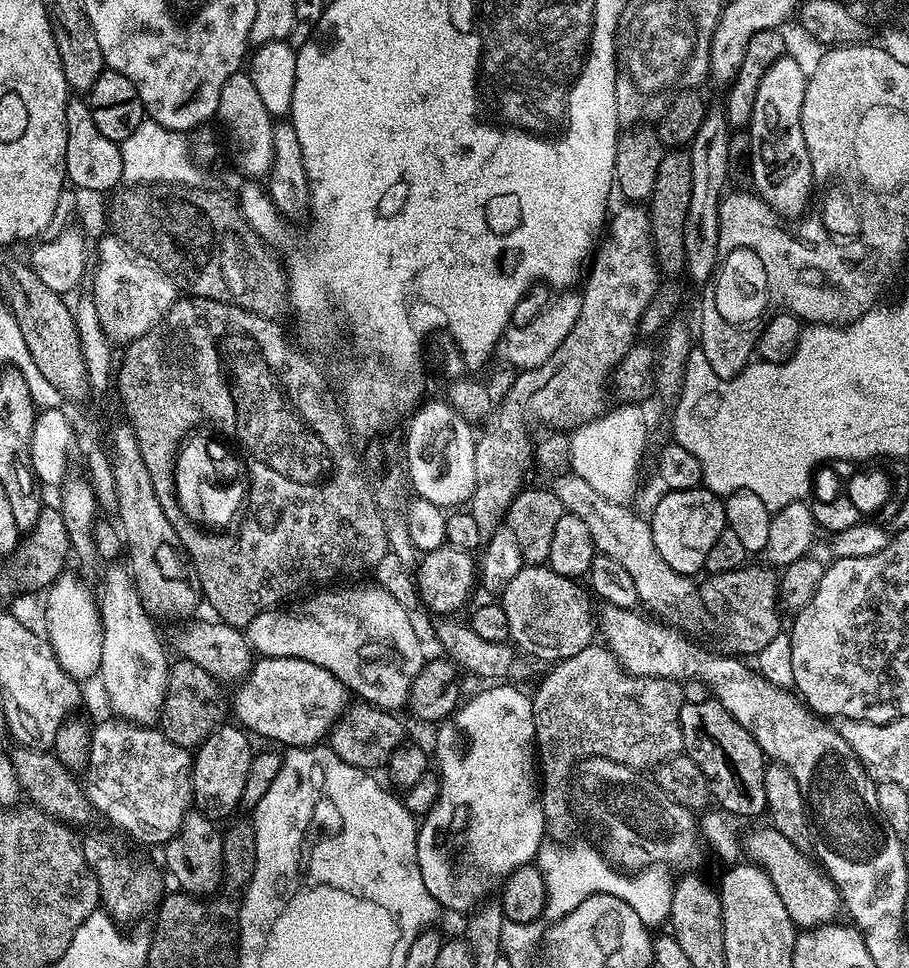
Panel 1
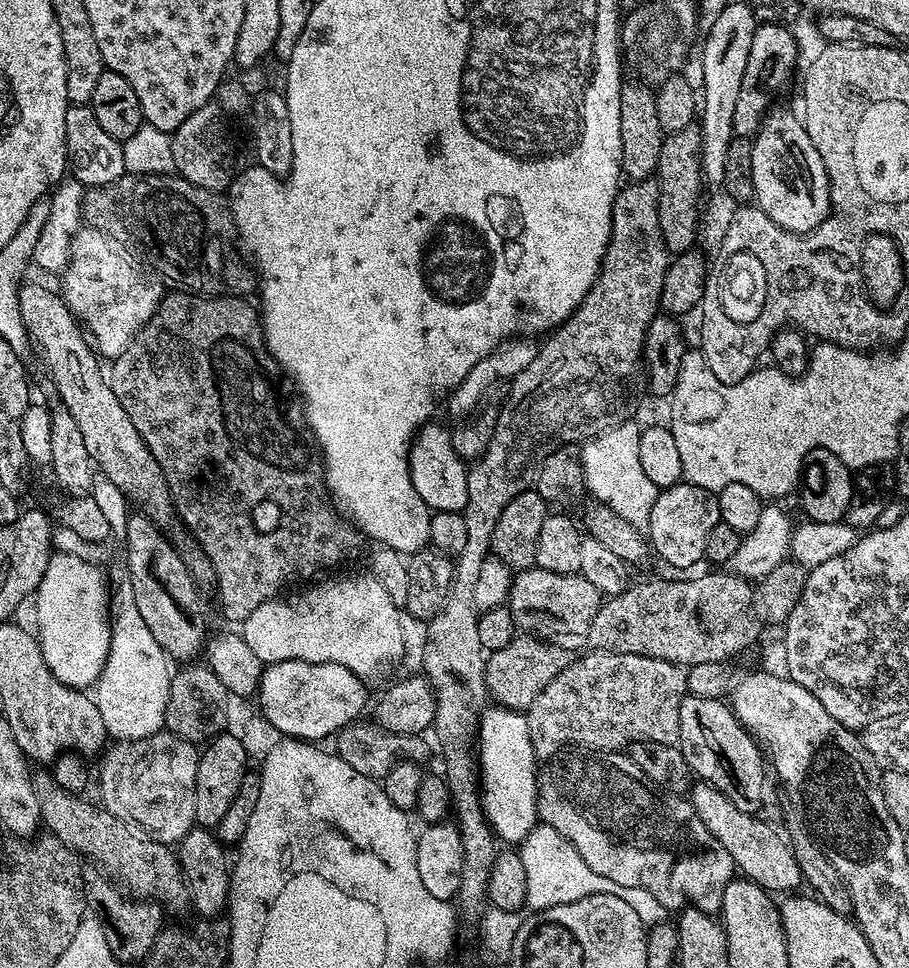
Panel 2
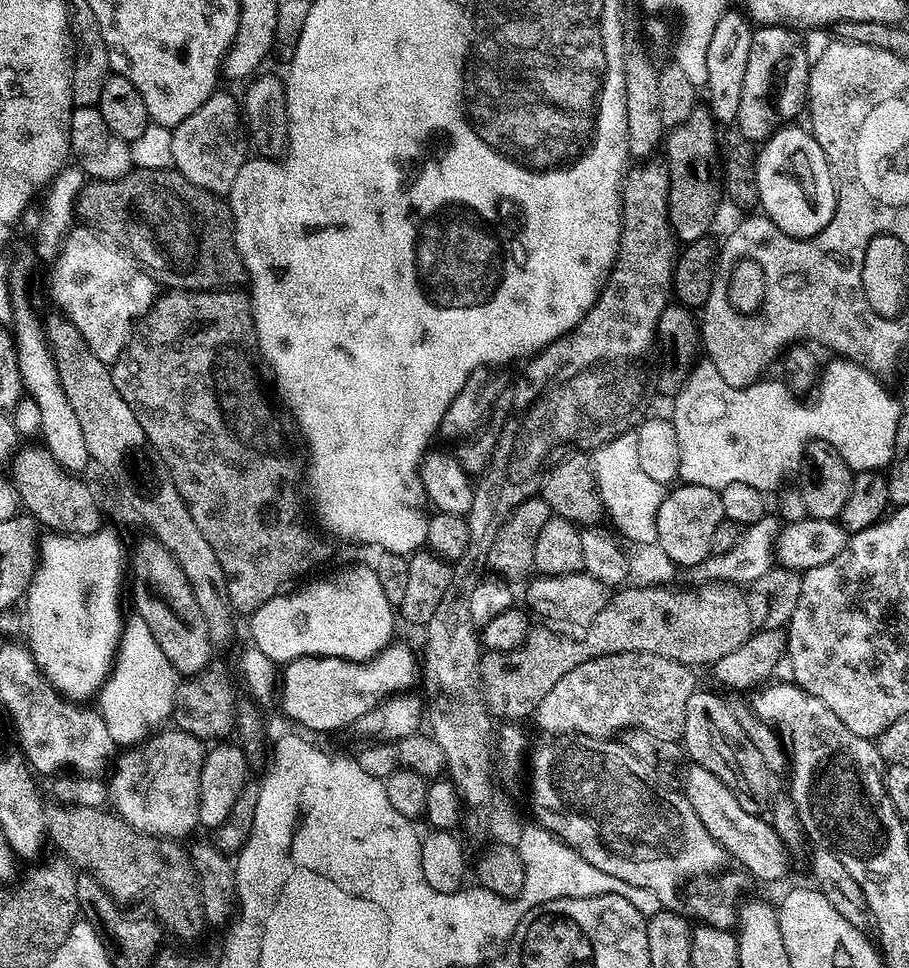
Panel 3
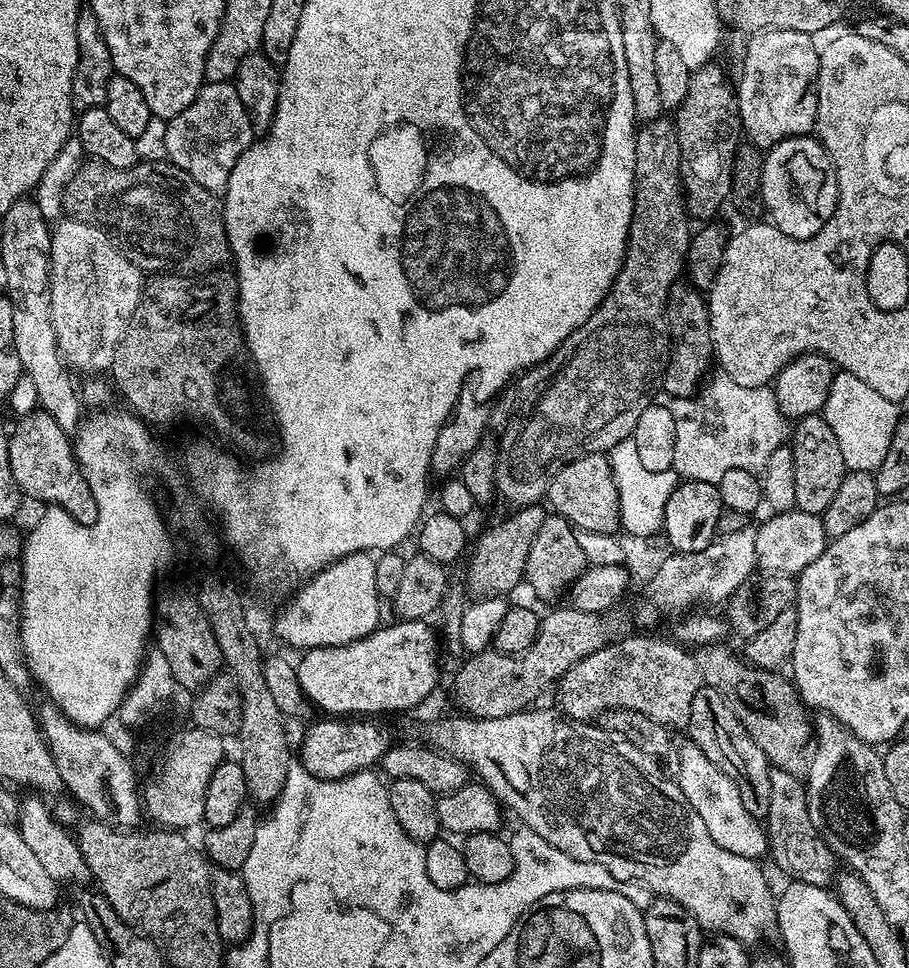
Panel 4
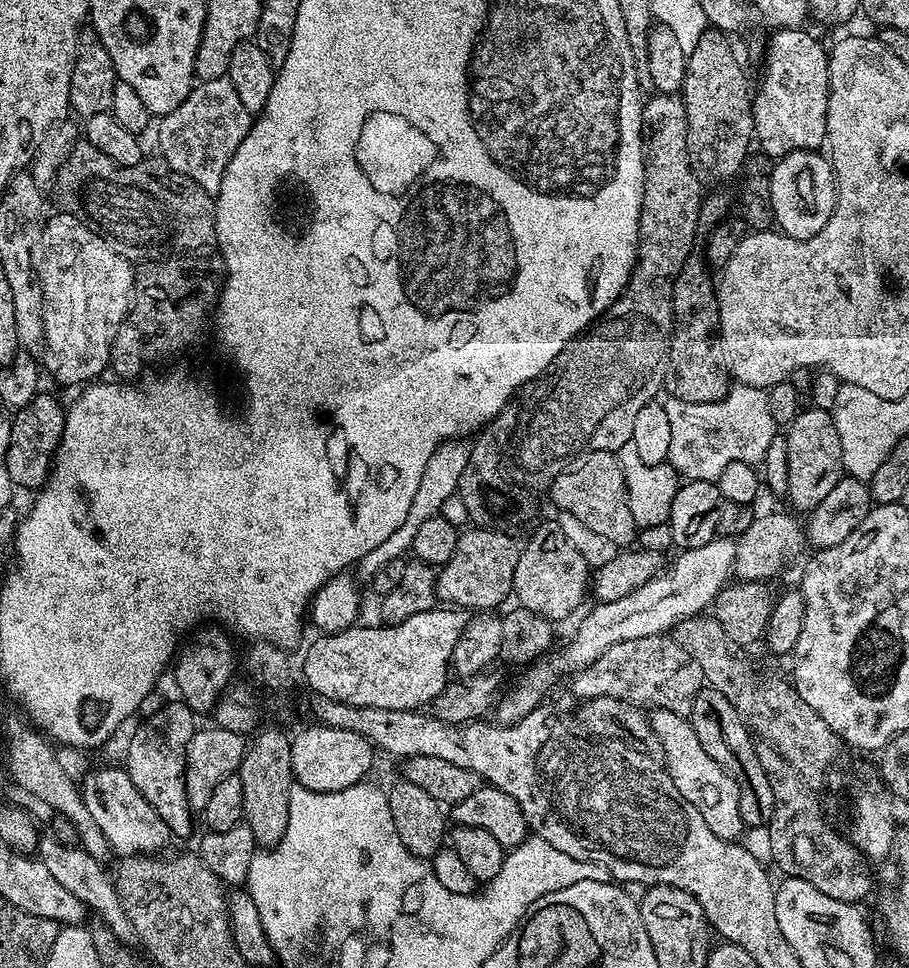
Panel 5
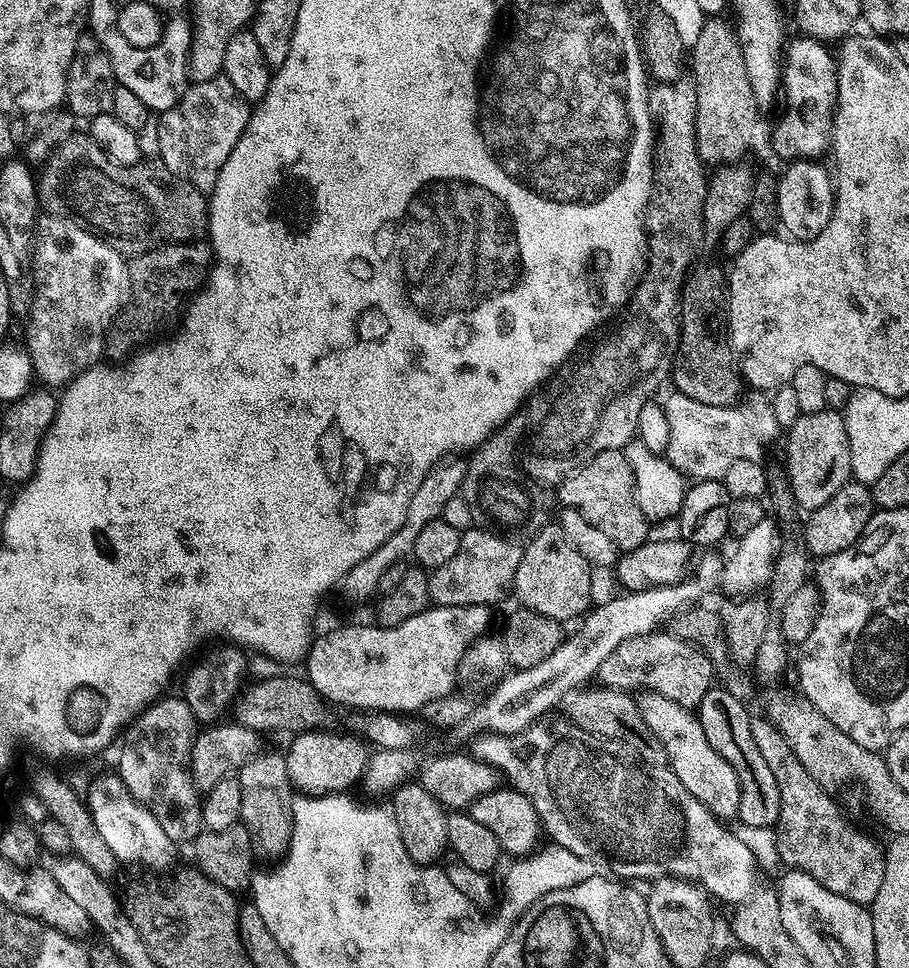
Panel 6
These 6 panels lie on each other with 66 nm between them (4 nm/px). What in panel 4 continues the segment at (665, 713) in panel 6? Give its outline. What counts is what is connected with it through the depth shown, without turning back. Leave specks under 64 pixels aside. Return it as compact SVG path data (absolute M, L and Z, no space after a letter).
M691 738L677 743L674 748L674 761L676 760L676 773L674 779L679 784L682 794L686 794L686 802L694 806L698 818L710 830L710 838L722 846L722 850L730 850L730 854L742 854L742 858L759 861L760 855L768 852L768 833L765 825L757 817L742 806L742 794L738 794L738 786L725 772L718 770L702 750Z

